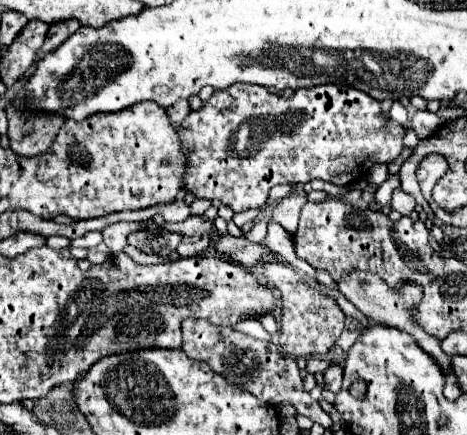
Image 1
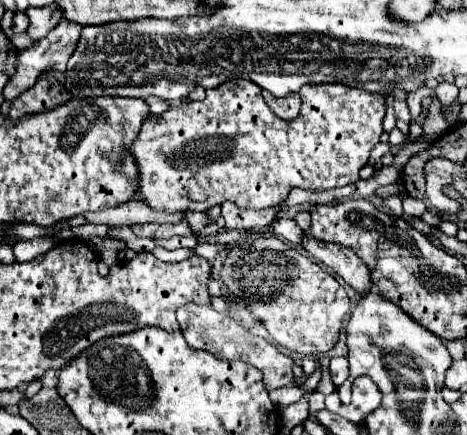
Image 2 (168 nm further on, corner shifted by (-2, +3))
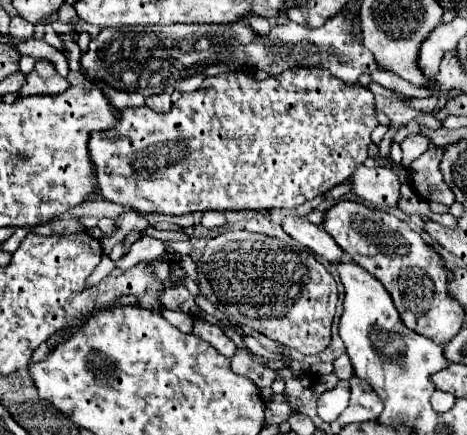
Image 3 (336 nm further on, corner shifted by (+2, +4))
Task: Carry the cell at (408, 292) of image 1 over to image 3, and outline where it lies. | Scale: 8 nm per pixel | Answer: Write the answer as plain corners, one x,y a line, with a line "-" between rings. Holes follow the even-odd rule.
288,216
282,220
282,228
286,234
290,234
300,244
308,246
312,252
316,252
330,264
336,266
344,262
344,252
340,250
340,246
336,246
336,242
322,226
310,224
306,218
300,218
300,216

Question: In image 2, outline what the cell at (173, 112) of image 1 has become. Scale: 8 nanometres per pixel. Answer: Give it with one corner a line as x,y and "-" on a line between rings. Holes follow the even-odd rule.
150,97
150,99
144,99
146,103
148,103
148,109
150,109
150,113
152,115
162,115
170,105
168,105
168,101
164,101
164,99
158,99
158,97

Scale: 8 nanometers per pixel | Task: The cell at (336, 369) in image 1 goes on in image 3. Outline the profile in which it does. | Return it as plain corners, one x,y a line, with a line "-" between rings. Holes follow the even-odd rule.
342,354
340,358
334,360
334,374
340,378
340,380
348,380
354,370
352,370
352,364
350,364
350,358
346,354

